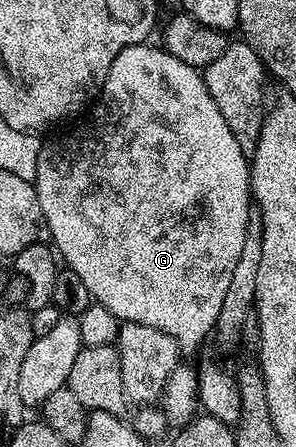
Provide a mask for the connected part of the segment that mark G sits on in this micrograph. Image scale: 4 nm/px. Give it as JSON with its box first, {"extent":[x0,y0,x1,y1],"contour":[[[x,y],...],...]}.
{"extent":[33,42,253,356],"contour":[[[146,42],[138,43],[121,49],[121,53],[113,57],[113,65],[109,65],[109,77],[105,77],[103,88],[90,108],[91,119],[48,143],[46,140],[40,146],[33,182],[37,189],[37,201],[41,201],[45,231],[54,250],[65,266],[81,277],[83,284],[89,288],[92,300],[109,309],[109,313],[121,321],[150,323],[161,333],[168,334],[180,352],[187,356],[193,354],[214,332],[217,313],[221,313],[225,292],[233,277],[233,268],[237,265],[237,257],[241,257],[241,244],[245,241],[249,217],[253,212],[251,169],[249,156],[241,149],[241,145],[237,145],[237,137],[229,133],[229,124],[225,122],[225,117],[221,117],[221,109],[217,109],[213,97],[209,97],[209,89],[202,74],[196,68],[185,65],[185,61],[177,61],[177,57],[163,50],[162,46],[147,46]]]}

